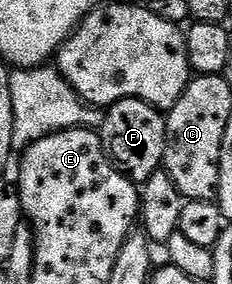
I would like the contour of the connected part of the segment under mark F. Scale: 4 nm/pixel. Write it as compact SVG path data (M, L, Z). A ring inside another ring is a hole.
M120 99L104 111L104 124L98 130L104 152L137 185L163 168L166 149L165 116L141 99Z

